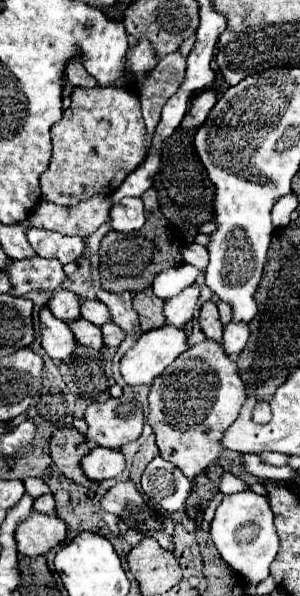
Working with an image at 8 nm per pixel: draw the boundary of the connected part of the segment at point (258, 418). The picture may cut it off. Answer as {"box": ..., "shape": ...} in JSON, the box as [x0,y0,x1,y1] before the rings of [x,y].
{"box":[253,402,271,424],"shape":[[[257,402],[255,410],[253,410],[253,422],[255,424],[267,424],[271,420],[271,408],[269,402]]]}

